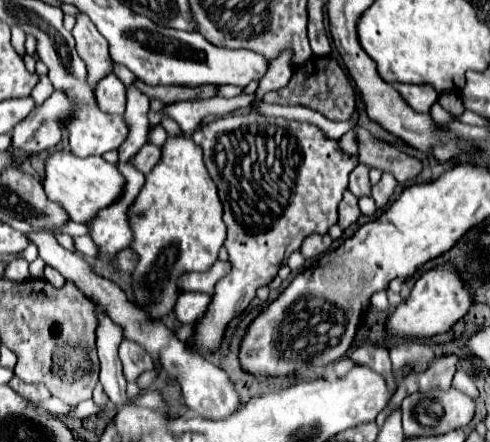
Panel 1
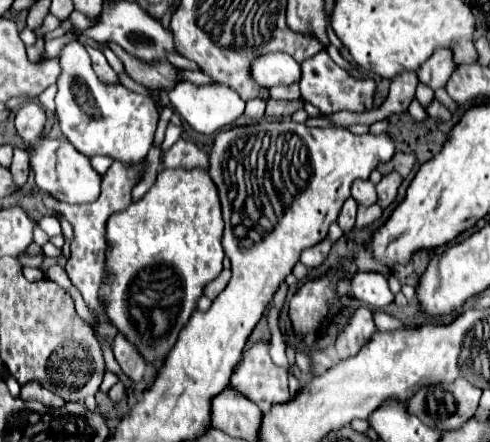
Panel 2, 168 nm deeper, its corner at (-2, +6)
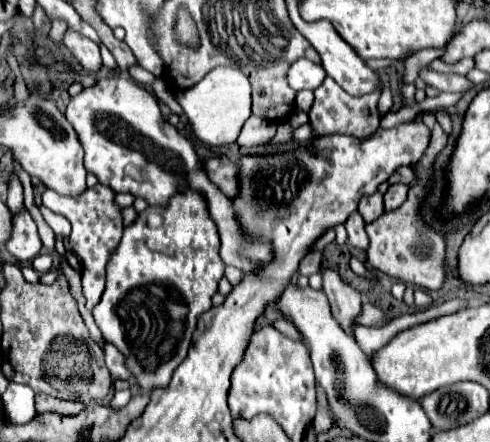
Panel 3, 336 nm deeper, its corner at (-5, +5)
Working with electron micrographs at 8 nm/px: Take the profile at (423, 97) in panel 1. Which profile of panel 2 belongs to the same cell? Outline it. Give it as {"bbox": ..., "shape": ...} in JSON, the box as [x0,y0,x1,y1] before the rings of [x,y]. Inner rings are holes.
{"bbox":[417,47,455,89],"shape":[[[445,47],[445,49],[437,49],[437,53],[433,53],[433,57],[429,57],[429,61],[425,61],[425,65],[421,65],[417,73],[421,83],[429,85],[431,89],[439,89],[449,81],[453,69],[455,69],[453,49]]]}

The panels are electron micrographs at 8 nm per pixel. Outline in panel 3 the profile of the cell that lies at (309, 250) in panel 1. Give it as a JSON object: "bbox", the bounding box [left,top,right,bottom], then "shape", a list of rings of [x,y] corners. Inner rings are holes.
{"bbox":[300,250,324,276],"shape":[[[312,250],[312,252],[308,252],[308,254],[302,258],[302,262],[300,262],[300,274],[310,276],[310,274],[320,272],[322,260],[324,260],[322,250]]]}

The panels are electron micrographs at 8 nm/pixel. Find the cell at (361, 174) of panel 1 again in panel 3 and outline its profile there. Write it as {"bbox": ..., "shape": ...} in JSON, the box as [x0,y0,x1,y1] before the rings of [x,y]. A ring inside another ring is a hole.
{"bbox":[358,192,384,222],"shape":[[[376,192],[372,196],[364,196],[358,204],[358,212],[360,216],[366,220],[366,222],[372,222],[376,220],[382,212],[384,212],[384,206],[382,206],[382,194]]]}

